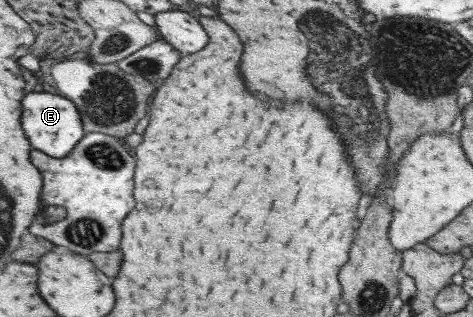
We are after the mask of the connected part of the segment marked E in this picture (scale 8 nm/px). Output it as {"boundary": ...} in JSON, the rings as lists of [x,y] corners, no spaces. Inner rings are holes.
{"boundary":[[[39,92],[39,94],[27,94],[23,100],[23,128],[27,130],[27,136],[31,138],[31,144],[37,150],[43,150],[45,154],[51,154],[53,158],[65,158],[73,152],[73,148],[85,138],[81,114],[75,108],[75,104],[63,96]]]}

